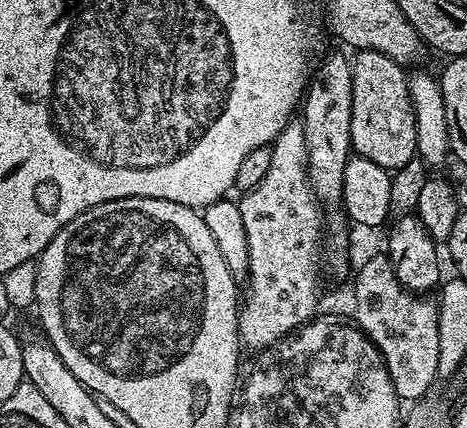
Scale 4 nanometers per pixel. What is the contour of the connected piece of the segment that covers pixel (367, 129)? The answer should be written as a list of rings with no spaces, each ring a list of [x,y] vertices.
[[[357,51],[354,56],[351,59],[352,150],[367,157],[367,161],[375,161],[375,165],[386,171],[395,172],[417,155],[415,109],[409,92],[409,76],[402,64],[391,61],[391,57],[383,57],[383,53]]]

